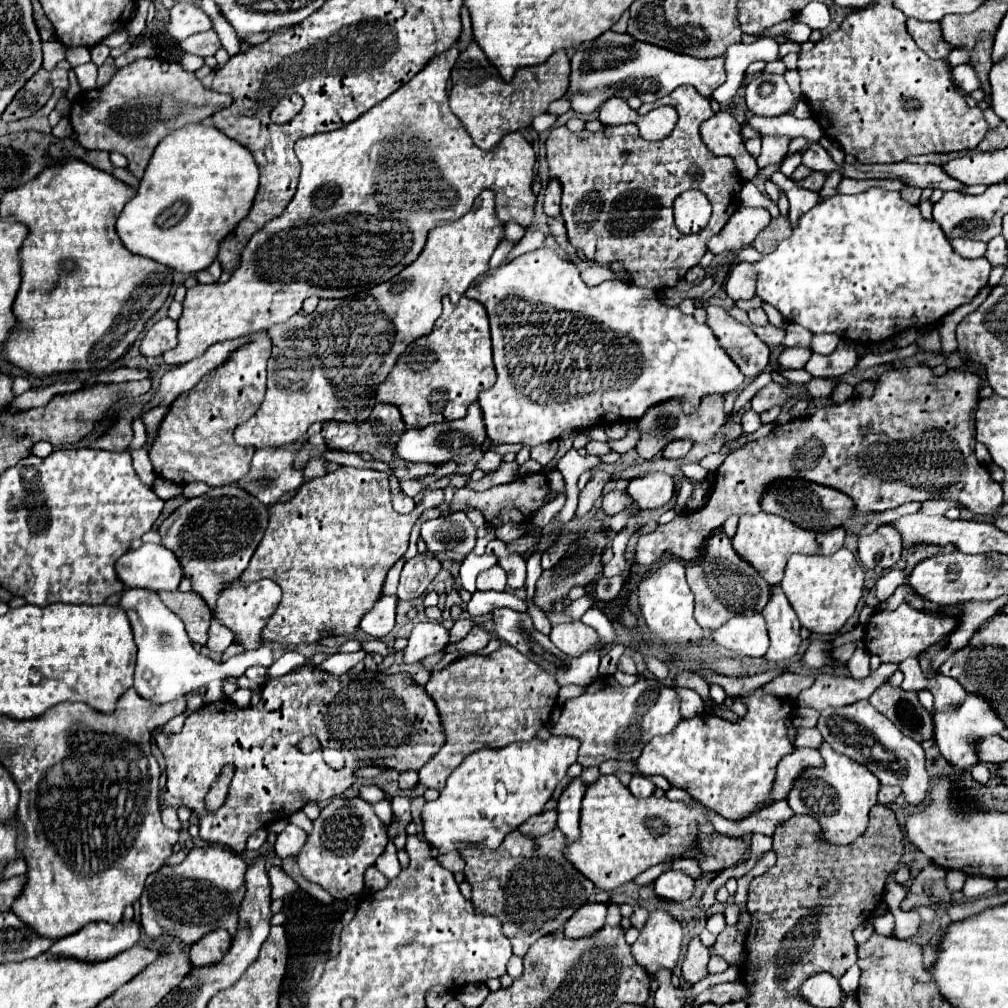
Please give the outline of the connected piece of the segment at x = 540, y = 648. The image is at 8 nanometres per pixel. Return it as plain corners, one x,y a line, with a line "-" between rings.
498,609
492,613
492,635
512,647
516,647
520,653
524,653
528,659
538,663
546,673
552,673
558,681
558,685
590,685
598,677
598,663
600,663
600,649
588,649
578,657
570,657
556,649
548,635
534,629
532,619
528,613
518,613
512,609

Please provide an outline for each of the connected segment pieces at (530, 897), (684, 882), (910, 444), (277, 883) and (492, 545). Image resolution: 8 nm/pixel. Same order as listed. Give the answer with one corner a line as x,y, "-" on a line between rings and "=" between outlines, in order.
556,827
544,837
524,837
516,831
506,835
502,845
498,849
488,847
464,847
460,849
460,857
466,863
464,877
472,885
472,905
478,915
492,915
498,917
502,923
504,935
510,939
514,955
526,955
532,943
536,943
540,937
554,933
566,925
566,921
594,897
594,885
588,881
572,863
564,859
560,849
564,847
564,833
=
666,871
656,879
656,895
670,901
686,901
696,887
696,879
684,871
=
926,365
888,369
876,379
872,397
850,397
840,405
822,407
806,419
792,419
776,425
770,435
748,441
740,449
728,453
716,471
704,507
676,515
670,523
658,525
654,533
642,535
636,545
635,562
650,566
664,553
674,553
684,561
694,561
700,555
704,541
720,529
730,515
758,513
764,485
780,477
802,477
806,481
834,487
846,493
860,511
888,511
910,501
956,499
978,515
992,513
992,509
1002,503
1002,485
990,477
988,469
980,465
978,459
974,459
974,411
980,401
978,389
980,377
970,371
948,369
944,375
934,375
932,367
=
272,867
268,871
270,883
272,883
272,899
284,899
286,895
294,893
298,889
298,883
294,879
290,879
282,867
=
492,539
486,547
486,553
494,553
498,557
500,567
508,575
508,587
520,589
526,581
526,559
520,553
514,553
508,549
508,545
500,539

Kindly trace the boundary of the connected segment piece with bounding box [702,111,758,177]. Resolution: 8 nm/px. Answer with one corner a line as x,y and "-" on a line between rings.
720,111
708,119
708,123
702,127
702,141
714,155
734,157
742,177
756,177
758,165
744,147
744,139
740,137
740,123
728,111

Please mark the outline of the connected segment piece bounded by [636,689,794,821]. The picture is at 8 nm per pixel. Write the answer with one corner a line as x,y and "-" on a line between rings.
760,689
746,693
744,703
750,703
748,713
738,723
716,715
696,715
680,721
672,733
654,737
636,761
638,771
666,777
672,787
688,791
726,819
750,815
754,805
768,799
778,761
794,749
786,731
786,719
794,715
794,709
790,699
780,701

